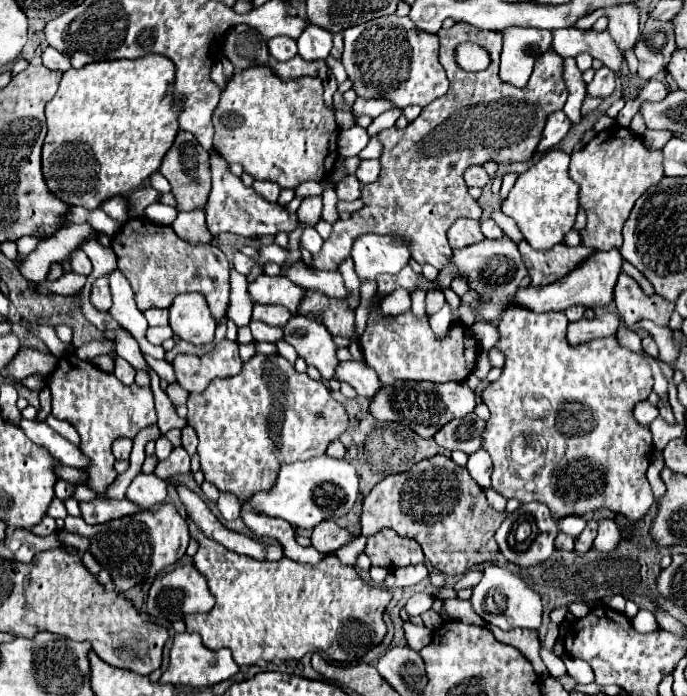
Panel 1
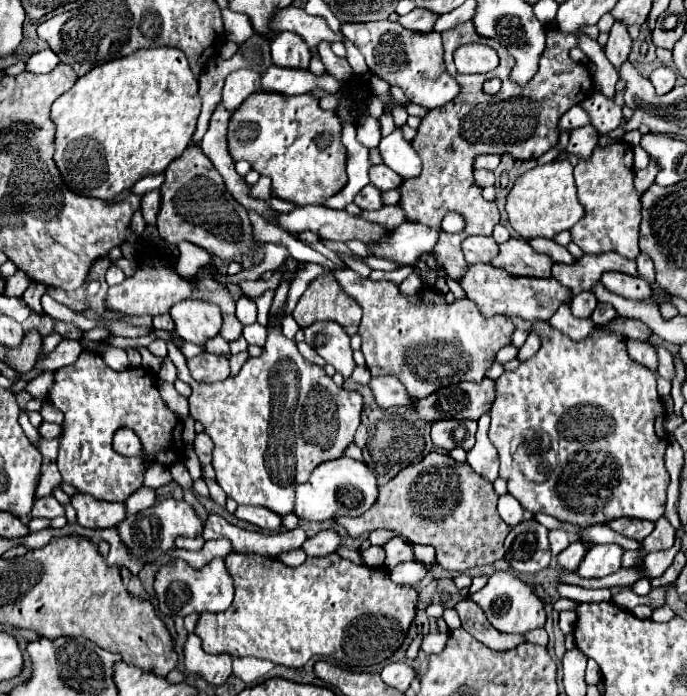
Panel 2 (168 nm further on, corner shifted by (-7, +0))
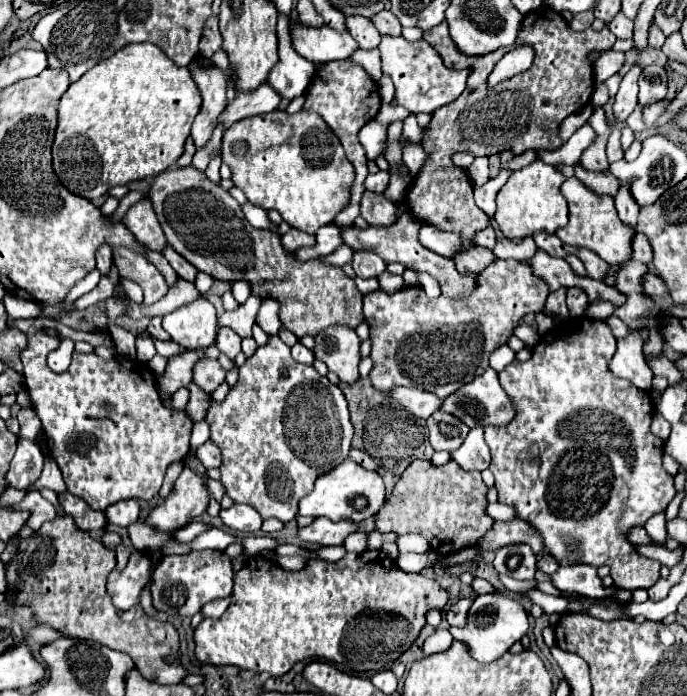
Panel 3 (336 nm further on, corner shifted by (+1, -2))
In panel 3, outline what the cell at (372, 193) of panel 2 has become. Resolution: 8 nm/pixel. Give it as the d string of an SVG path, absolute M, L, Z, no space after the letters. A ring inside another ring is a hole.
M373 191L363 193L361 217L369 225L383 225L383 227L393 225L397 221L395 205L389 199L385 199L381 193L373 193Z

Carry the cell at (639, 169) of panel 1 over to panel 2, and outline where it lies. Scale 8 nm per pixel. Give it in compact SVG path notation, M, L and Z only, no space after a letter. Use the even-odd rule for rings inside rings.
M613 143L605 149L595 149L589 161L579 161L575 171L577 199L585 209L585 217L571 227L571 239L585 253L599 255L615 251L635 259L639 255L639 223L641 203L633 191L633 151L627 143Z

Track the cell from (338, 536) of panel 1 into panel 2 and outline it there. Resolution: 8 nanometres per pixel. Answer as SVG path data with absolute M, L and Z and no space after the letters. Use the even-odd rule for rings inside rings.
M321 531L315 537L307 539L301 545L301 549L307 555L329 555L339 547L339 541L341 541L341 537L335 531Z

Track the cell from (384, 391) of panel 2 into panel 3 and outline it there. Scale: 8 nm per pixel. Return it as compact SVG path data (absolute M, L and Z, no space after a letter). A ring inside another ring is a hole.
M397 387L397 389L391 389L385 395L391 401L399 403L401 409L405 409L407 413L411 413L411 415L415 415L419 419L427 419L441 405L441 399L435 397L433 393L425 393L425 391L413 389L413 387Z

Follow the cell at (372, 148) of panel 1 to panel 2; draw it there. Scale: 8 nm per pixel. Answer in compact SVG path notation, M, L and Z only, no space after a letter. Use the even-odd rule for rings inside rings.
M397 127L389 137L381 139L379 151L383 157L383 163L389 165L401 179L413 179L421 173L421 159L411 147L409 141L403 139L401 127Z

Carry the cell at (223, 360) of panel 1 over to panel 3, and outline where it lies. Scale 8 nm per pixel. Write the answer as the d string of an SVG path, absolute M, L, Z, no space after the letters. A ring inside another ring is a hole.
M201 357L193 367L193 383L199 385L205 393L213 393L219 383L225 381L225 371L217 359Z

